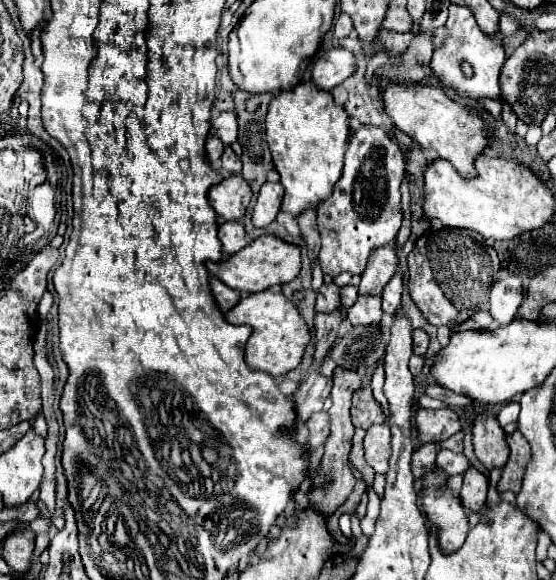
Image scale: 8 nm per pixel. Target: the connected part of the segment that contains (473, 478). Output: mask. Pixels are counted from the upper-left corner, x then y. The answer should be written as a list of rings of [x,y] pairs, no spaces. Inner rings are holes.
[[[468,468],[464,472],[464,484],[460,490],[460,498],[466,510],[482,512],[488,494],[488,478],[478,468]]]

